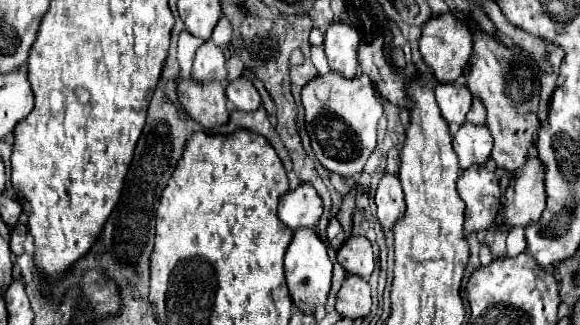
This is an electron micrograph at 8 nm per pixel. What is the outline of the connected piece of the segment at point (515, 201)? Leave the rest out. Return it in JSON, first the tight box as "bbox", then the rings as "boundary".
{"bbox":[498,158,544,228],"boundary":[[[528,158],[526,164],[510,178],[502,208],[504,218],[500,218],[498,224],[504,224],[506,228],[528,226],[528,222],[536,222],[536,218],[540,218],[544,204],[544,164],[538,158]]]}

